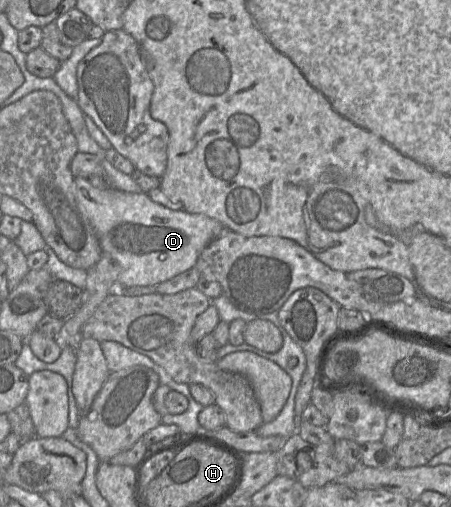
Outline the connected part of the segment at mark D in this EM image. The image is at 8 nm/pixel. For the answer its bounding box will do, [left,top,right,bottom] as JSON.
[72,177,229,290]

